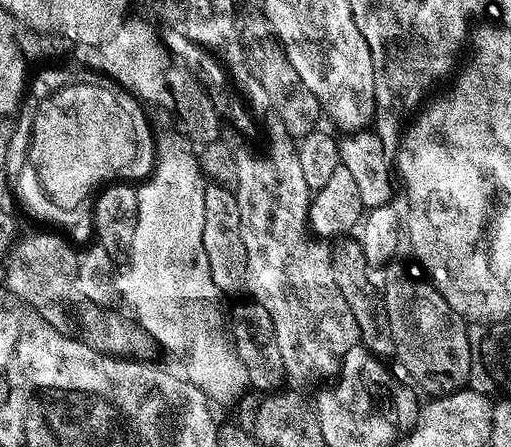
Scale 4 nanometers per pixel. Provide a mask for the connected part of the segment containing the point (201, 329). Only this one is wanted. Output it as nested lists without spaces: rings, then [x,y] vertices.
[[[144,181],[138,187],[137,232],[133,232],[133,240],[131,241],[131,249],[129,251],[129,257],[131,257],[131,275],[127,278],[127,306],[132,310],[130,313],[133,315],[134,321],[138,322],[139,327],[150,336],[152,343],[159,345],[160,342],[165,349],[172,350],[175,354],[184,354],[187,357],[187,362],[191,367],[188,368],[186,377],[218,407],[217,405],[227,406],[230,402],[237,401],[243,393],[248,393],[249,383],[245,368],[241,364],[234,346],[231,345],[229,330],[225,325],[225,314],[223,318],[218,304],[215,303],[217,291],[213,284],[213,276],[209,276],[209,260],[205,260],[205,244],[201,244],[201,228],[205,225],[205,196],[203,195],[203,187],[203,182],[194,186],[150,186],[147,181]]]

